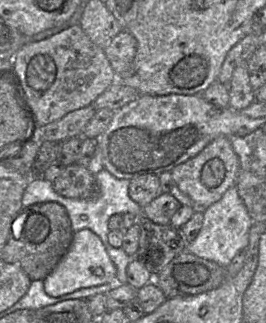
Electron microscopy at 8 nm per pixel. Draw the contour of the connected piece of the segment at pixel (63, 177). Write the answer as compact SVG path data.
M78 164L66 166L53 181L53 188L66 198L96 200L100 195L95 175L87 167Z

